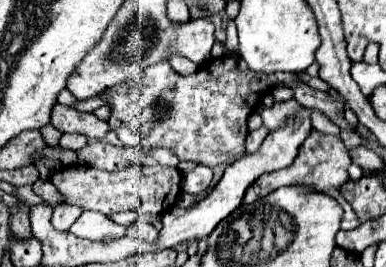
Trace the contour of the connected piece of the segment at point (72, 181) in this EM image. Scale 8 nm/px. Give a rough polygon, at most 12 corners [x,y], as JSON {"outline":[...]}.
{"outline":[[166,166],[58,170],[68,204],[98,212],[160,214],[180,194]]}

